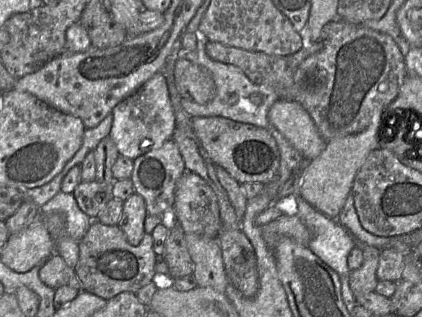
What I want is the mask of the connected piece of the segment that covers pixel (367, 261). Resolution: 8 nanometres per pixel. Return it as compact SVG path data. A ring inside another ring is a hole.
M356 242L356 246L363 249L364 261L361 267L348 274L349 284L355 299L364 294L374 292L378 283L376 271L379 264L380 252L378 248L369 245L361 245Z

